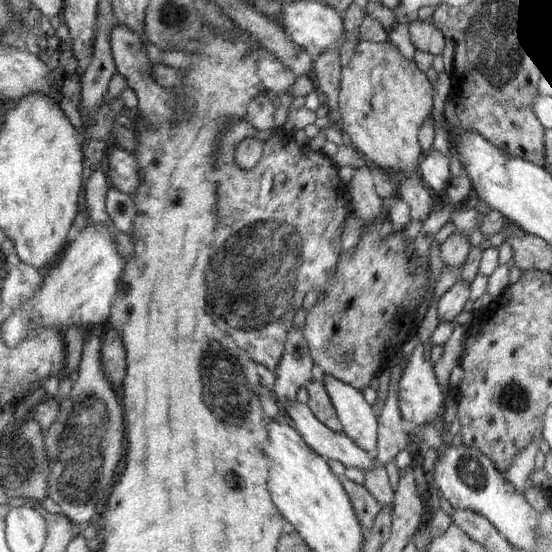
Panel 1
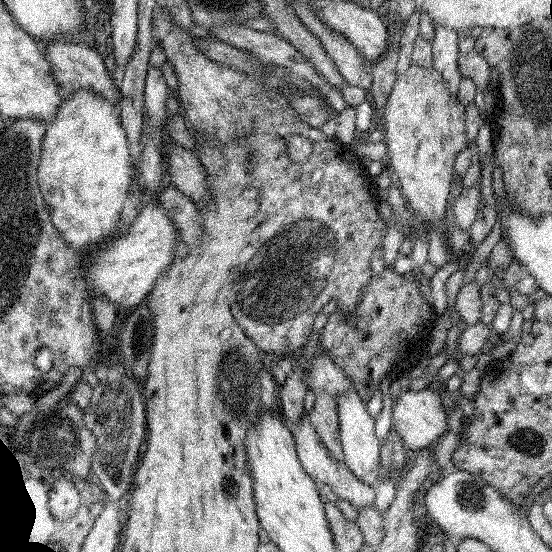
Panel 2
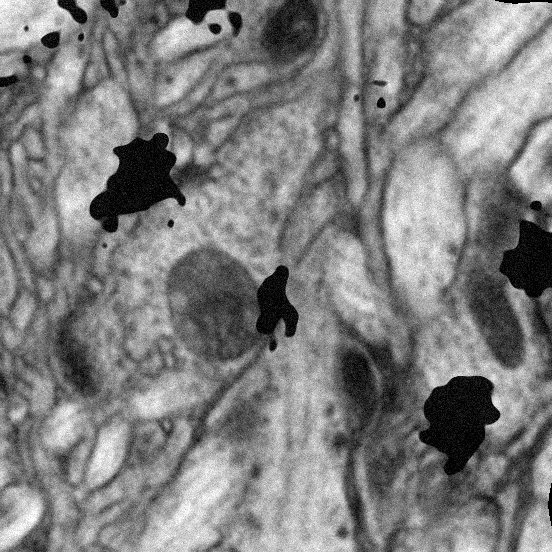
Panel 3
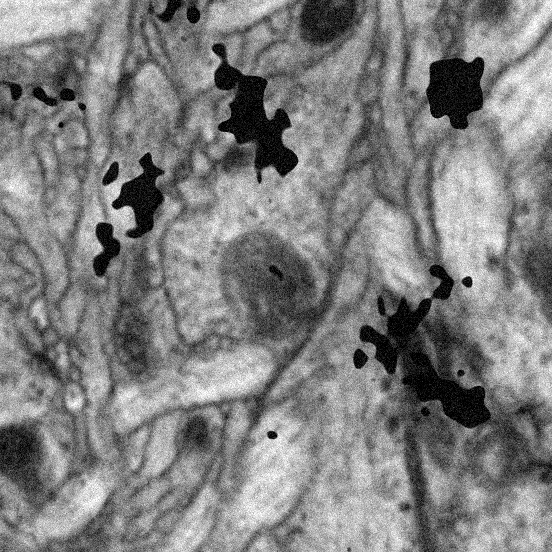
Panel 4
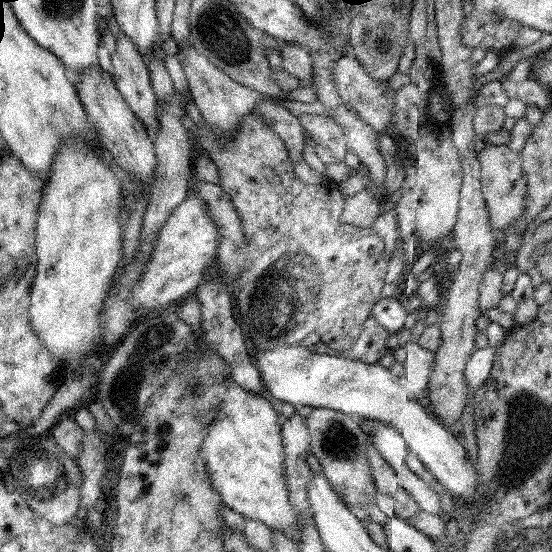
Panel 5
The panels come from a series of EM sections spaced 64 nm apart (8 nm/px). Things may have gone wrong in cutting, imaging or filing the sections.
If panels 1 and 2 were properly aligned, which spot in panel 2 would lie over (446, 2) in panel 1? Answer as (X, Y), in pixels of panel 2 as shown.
(487, 25)

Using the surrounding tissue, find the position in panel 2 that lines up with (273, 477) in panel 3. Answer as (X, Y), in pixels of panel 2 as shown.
(211, 434)

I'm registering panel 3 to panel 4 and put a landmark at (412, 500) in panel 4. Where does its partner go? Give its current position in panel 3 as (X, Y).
(350, 526)

